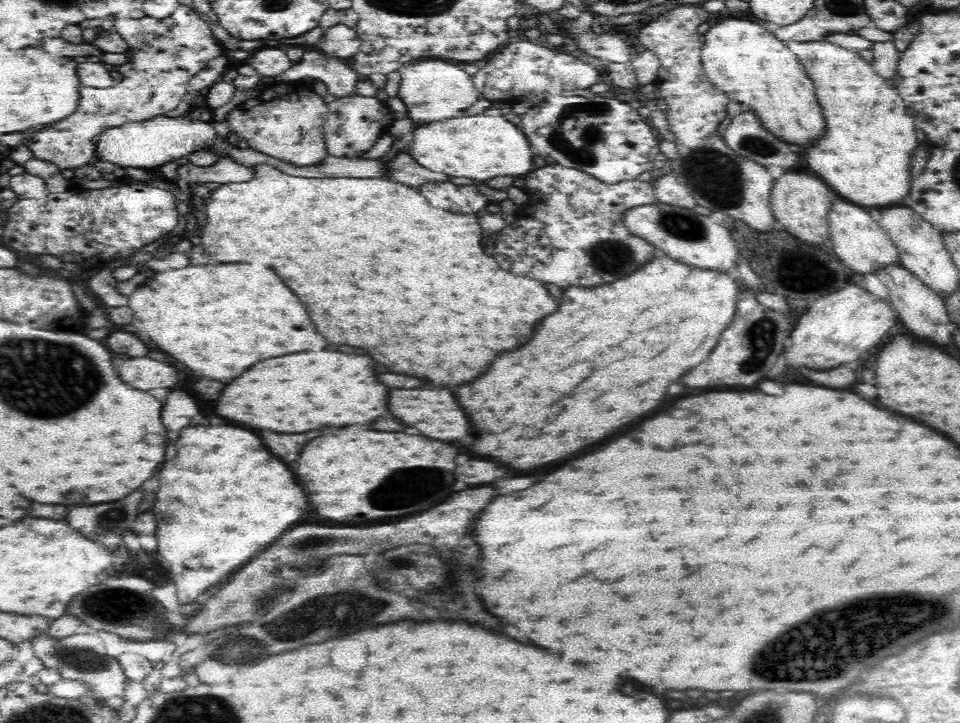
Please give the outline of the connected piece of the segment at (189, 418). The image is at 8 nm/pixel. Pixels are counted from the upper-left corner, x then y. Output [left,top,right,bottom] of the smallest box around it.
[162,392,202,430]

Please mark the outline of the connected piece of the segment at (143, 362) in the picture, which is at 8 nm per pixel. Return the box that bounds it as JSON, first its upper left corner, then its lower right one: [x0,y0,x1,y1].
[116,358,176,390]

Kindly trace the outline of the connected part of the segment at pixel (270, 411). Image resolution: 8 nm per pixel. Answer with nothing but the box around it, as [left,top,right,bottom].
[216,352,386,434]

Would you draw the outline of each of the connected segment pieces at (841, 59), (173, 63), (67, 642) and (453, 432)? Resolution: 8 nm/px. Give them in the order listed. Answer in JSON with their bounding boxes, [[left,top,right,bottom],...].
[[784,40,921,208],[24,5,224,168],[32,634,128,699],[388,388,474,446]]

